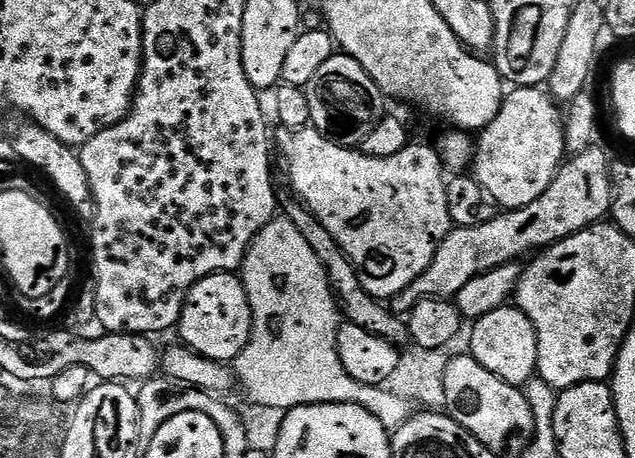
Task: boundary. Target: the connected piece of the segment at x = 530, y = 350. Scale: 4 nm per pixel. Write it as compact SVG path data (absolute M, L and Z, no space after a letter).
M514 305L498 307L493 309L493 313L486 313L474 320L470 354L478 363L485 365L489 373L515 387L522 388L528 381L536 378L539 365L537 333L529 317L525 317L525 313Z

